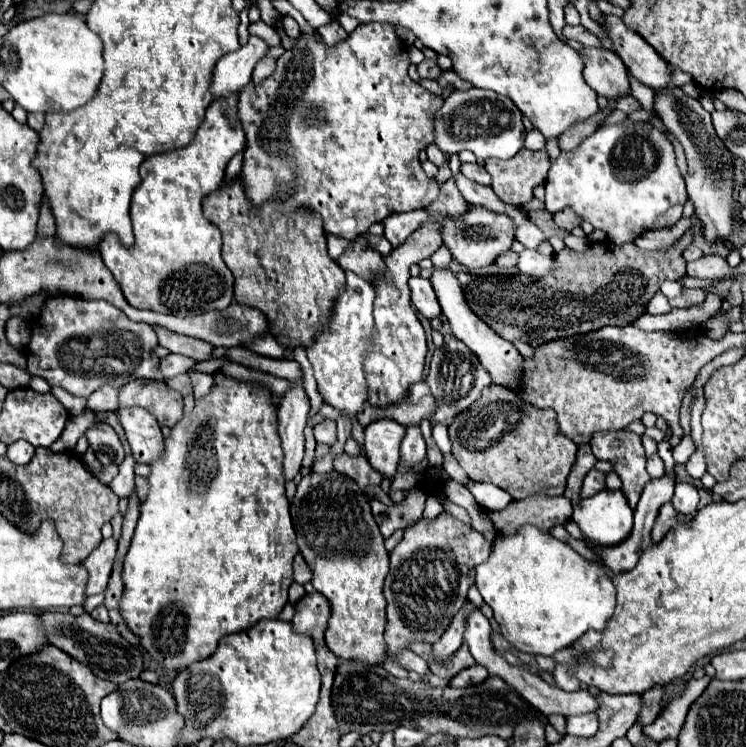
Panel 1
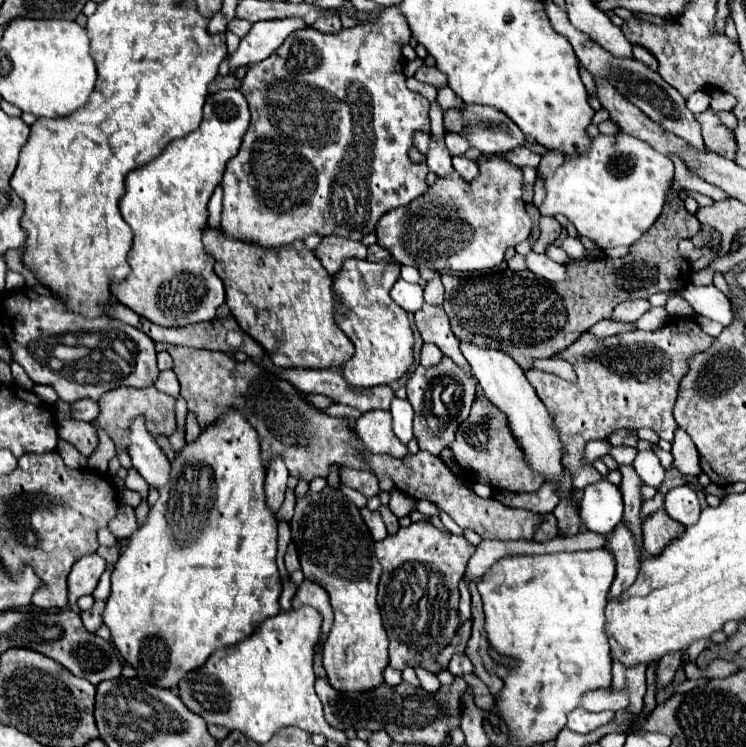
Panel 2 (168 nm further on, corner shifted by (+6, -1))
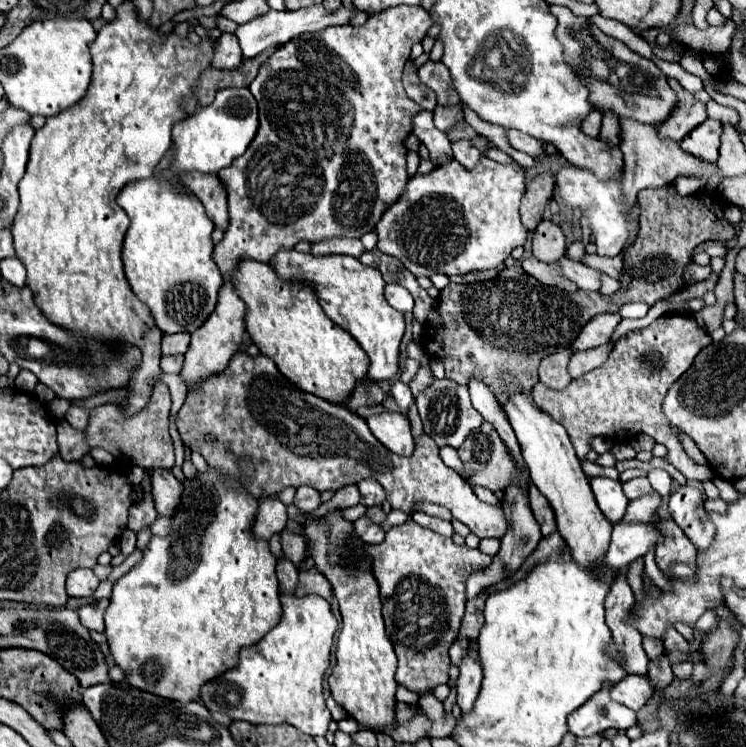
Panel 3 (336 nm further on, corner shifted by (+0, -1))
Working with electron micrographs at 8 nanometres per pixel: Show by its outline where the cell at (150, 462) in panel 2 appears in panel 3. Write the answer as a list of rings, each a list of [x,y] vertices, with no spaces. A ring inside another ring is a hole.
[[[151,469],[151,485],[153,485],[153,501],[157,513],[171,517],[181,497],[183,489],[181,483],[167,469]]]

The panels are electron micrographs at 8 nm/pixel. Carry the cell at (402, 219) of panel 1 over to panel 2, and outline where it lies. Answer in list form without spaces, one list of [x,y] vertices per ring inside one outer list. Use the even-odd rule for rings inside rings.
[[[499,157],[479,163],[479,175],[473,181],[465,181],[457,171],[451,171],[445,177],[437,177],[437,181],[407,207],[387,211],[375,229],[377,243],[385,247],[399,265],[411,265],[415,269],[427,267],[433,271],[455,271],[465,275],[489,271],[503,263],[505,251],[509,247],[525,241],[531,233],[531,219],[521,199],[521,187],[521,169]]]

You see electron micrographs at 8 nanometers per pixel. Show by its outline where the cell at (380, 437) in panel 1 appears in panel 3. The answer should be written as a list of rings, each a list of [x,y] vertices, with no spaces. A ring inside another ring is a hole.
[[[383,411],[379,415],[371,415],[367,419],[371,433],[393,453],[401,457],[409,457],[413,453],[413,437],[409,429],[409,421],[403,413]]]

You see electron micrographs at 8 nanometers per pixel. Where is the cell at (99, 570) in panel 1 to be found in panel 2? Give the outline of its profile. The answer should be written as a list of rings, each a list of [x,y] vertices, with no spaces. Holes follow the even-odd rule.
[[[91,553],[91,555],[85,555],[83,559],[79,559],[73,565],[71,575],[67,579],[69,605],[75,605],[77,599],[83,595],[91,595],[95,591],[103,571],[105,571],[105,561],[97,553]]]

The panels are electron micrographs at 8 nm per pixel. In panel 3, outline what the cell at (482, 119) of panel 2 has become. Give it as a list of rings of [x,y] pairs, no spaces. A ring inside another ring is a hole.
[[[507,129],[505,133],[507,133],[507,141],[509,141],[509,145],[511,145],[513,149],[523,151],[523,153],[527,153],[527,155],[531,155],[531,157],[537,157],[537,155],[543,153],[541,141],[537,141],[535,137],[525,135],[525,133],[517,131],[517,129]]]

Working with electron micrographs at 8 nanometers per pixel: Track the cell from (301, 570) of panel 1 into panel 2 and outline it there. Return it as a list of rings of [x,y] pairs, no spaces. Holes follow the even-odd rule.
[[[291,541],[289,547],[287,547],[287,553],[285,553],[285,567],[287,567],[287,573],[291,575],[293,571],[301,569],[299,565],[299,557],[297,557],[297,549],[295,549],[295,543]]]

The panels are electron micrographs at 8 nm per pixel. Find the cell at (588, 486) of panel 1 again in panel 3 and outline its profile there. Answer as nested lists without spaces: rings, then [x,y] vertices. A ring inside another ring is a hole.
[[[663,315],[643,331],[631,331],[623,335],[601,367],[589,371],[569,387],[553,391],[539,381],[531,389],[533,401],[569,431],[571,443],[581,461],[587,459],[593,437],[621,439],[625,435],[631,437],[643,431],[669,449],[665,459],[671,461],[687,479],[707,481],[713,477],[713,471],[709,465],[697,465],[685,453],[679,435],[661,411],[661,403],[669,387],[691,367],[695,355],[709,343],[713,343],[711,335],[705,333],[693,317]]]

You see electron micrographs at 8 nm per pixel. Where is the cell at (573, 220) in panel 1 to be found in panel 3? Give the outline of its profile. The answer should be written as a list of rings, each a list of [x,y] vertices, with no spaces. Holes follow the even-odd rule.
[[[543,219],[533,235],[533,255],[543,263],[555,263],[565,255],[565,235],[553,221]]]

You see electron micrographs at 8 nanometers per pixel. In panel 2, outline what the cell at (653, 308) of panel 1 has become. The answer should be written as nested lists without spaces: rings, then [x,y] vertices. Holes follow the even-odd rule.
[[[645,299],[625,301],[625,303],[619,303],[619,307],[615,307],[611,321],[623,321],[623,323],[637,321],[637,319],[639,319],[645,311],[649,311],[649,309],[651,309],[651,305],[649,305],[649,301],[645,301]]]

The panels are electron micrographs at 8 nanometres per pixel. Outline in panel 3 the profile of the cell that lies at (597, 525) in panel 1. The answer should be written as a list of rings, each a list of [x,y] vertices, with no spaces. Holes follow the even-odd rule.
[[[593,477],[591,479],[591,489],[595,493],[597,505],[603,511],[603,515],[611,523],[619,523],[625,515],[625,509],[629,505],[629,499],[625,497],[621,483],[607,479],[607,477]]]

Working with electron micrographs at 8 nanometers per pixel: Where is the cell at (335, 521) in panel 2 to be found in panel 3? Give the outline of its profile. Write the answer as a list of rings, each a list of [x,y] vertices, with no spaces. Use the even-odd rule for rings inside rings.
[[[329,509],[321,519],[303,525],[311,545],[315,569],[333,585],[339,601],[343,629],[337,639],[337,663],[327,679],[333,699],[363,727],[381,731],[395,723],[395,669],[397,657],[385,633],[381,599],[373,563],[365,553],[365,543],[357,539],[353,523],[343,519],[339,509]]]

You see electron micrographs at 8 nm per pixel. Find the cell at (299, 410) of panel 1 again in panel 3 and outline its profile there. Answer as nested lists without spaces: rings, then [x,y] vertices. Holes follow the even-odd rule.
[[[267,497],[261,501],[253,533],[263,539],[271,539],[273,533],[281,533],[287,523],[287,505],[277,497]]]

